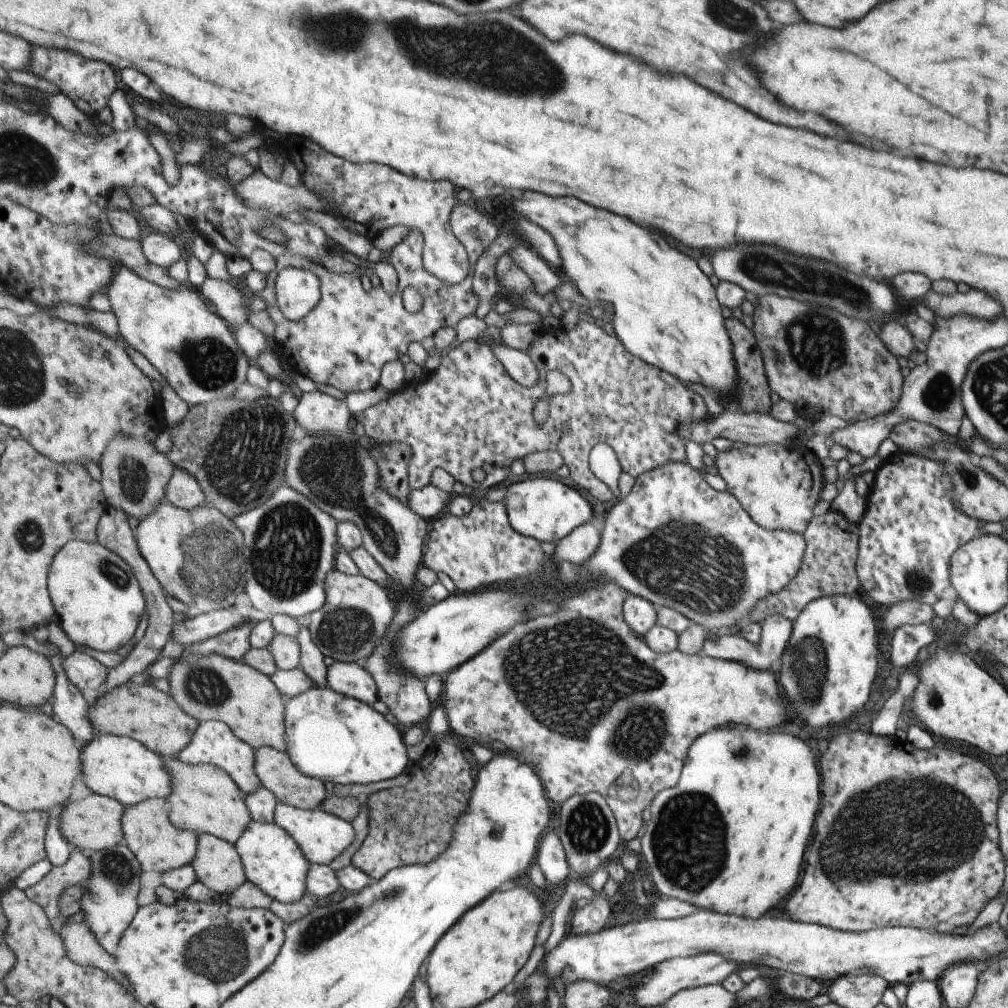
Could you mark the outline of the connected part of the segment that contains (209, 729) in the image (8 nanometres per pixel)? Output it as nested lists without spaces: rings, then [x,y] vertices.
[[[208,720],[200,721],[192,742],[180,754],[179,758],[187,764],[212,764],[224,768],[240,785],[246,794],[257,792],[263,784],[256,773],[256,749],[238,737],[233,729],[223,721]]]

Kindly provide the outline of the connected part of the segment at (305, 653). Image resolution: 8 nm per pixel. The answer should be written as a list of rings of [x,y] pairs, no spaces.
[[[302,626],[297,638],[302,648],[302,664],[308,677],[311,677],[316,684],[315,687],[327,687],[328,666],[325,666],[325,655],[321,652],[320,645],[313,640],[310,627]]]

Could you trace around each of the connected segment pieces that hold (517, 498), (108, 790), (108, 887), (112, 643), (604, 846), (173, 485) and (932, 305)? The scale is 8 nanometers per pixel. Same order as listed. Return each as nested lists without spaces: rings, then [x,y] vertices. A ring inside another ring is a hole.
[[[531,478],[515,483],[507,488],[505,504],[513,528],[541,542],[558,543],[591,518],[587,500],[557,478]]]
[[[101,732],[81,752],[84,782],[93,793],[120,800],[127,808],[153,797],[167,799],[172,794],[172,774],[168,772],[167,762],[141,741]]]
[[[125,838],[115,847],[94,851],[91,854],[92,878],[85,884],[86,889],[82,894],[81,912],[84,913],[83,922],[90,926],[90,929],[97,935],[101,946],[110,955],[119,951],[120,940],[125,931],[131,926],[140,910],[137,904],[139,892],[141,892],[142,869],[140,860],[136,853],[129,848]]]
[[[81,539],[69,541],[58,553],[48,576],[48,587],[56,608],[57,622],[66,636],[77,646],[113,652],[134,640],[141,618],[148,610],[144,589],[131,565],[101,543]]]
[[[596,792],[571,795],[560,808],[559,836],[565,847],[571,872],[593,872],[601,862],[607,860],[619,844],[616,822],[601,795]]]
[[[175,465],[175,472],[167,486],[168,500],[185,510],[207,504],[206,494],[199,481],[185,469]]]
[[[969,290],[965,294],[955,294],[951,298],[929,292],[923,300],[923,305],[943,318],[949,318],[953,315],[969,315],[977,318],[994,319],[994,316],[1003,313],[998,302],[979,290]]]

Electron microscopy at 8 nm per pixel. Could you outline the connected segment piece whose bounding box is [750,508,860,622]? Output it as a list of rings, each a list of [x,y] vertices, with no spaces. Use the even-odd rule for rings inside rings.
[[[831,508],[818,516],[812,516],[802,532],[806,542],[803,558],[799,570],[794,577],[778,593],[768,596],[762,601],[757,601],[753,610],[751,622],[762,619],[770,614],[787,617],[791,622],[810,601],[822,596],[842,594],[859,594],[859,581],[854,569],[856,548],[858,543],[858,523],[852,523],[840,512]]]

